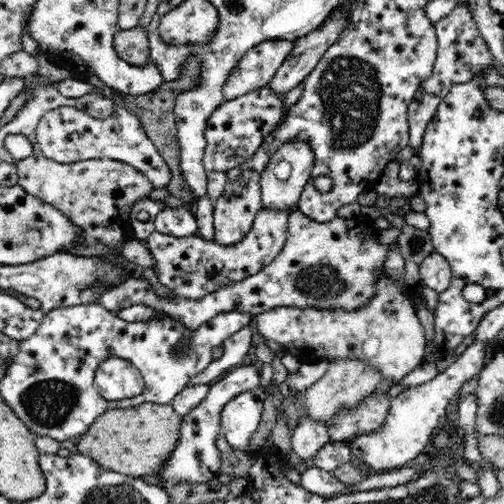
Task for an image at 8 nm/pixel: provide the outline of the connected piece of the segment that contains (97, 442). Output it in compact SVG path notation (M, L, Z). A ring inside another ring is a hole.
M142 403L135 407L112 409L102 413L80 439L76 450L89 456L102 469L126 476L142 477L159 474L180 439L182 416L171 404Z

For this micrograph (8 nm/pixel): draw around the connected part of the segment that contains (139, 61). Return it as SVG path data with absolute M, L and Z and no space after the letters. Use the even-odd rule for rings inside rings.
M138 25L130 30L119 29L113 38L114 48L122 60L128 64L142 66L151 60L150 43L146 28Z

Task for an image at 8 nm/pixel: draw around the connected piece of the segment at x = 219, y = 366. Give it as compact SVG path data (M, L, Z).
M251 325L243 327L233 336L224 340L222 344L224 354L217 361L213 361L204 371L194 376L186 386L208 384L208 382L216 380L217 376L224 376L234 368L239 367L241 361L244 360L245 356L248 356L248 352L252 348L253 329Z

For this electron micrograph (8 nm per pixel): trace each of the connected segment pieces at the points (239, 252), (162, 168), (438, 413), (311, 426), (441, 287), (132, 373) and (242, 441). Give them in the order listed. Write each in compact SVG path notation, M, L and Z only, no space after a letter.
M298 204L290 210L261 208L250 232L240 242L230 246L222 246L215 240L206 240L196 235L178 238L156 230L151 232L145 245L154 257L159 281L176 294L176 297L197 300L260 272L283 249L287 239L289 212L297 209L297 206Z
M114 91L111 99L113 111L104 120L96 119L73 106L59 106L46 112L35 130L36 144L39 145L42 156L62 164L72 164L94 158L121 160L142 172L153 184L153 188L165 188L171 177L167 162L160 156L155 144L146 135L138 117L126 109L124 94Z
M474 341L445 372L438 373L424 384L407 387L400 392L390 402L383 428L374 433L356 436L356 440L348 444L352 456L364 462L374 472L380 472L404 467L418 454L427 452L436 430L443 425L448 403L458 394L464 382L472 380L483 370L487 346L483 342Z
M302 415L299 420L298 428L291 431L291 448L299 456L299 461L306 460L311 466L310 461L316 456L317 450L330 442L330 434L324 424L315 422L308 415Z
M436 251L424 258L419 266L419 273L425 287L436 293L442 293L450 287L452 280L450 263Z
M118 357L108 358L99 365L94 382L100 396L111 401L137 397L145 388L138 368Z
M260 387L234 396L222 408L221 434L234 450L250 450L252 436L260 424L266 391Z

